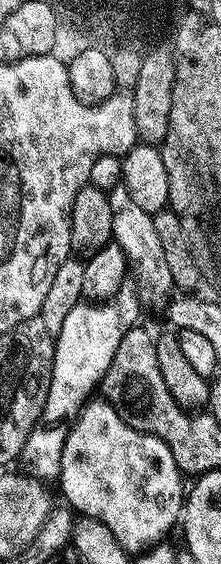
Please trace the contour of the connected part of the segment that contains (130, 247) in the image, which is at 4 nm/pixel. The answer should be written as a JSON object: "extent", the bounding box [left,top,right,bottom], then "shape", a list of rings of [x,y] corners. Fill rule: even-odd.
{"extent":[108,187,174,309],"shape":[[[123,187],[113,189],[108,194],[108,202],[110,203],[110,215],[114,215],[112,241],[118,247],[122,247],[128,260],[130,277],[131,280],[136,280],[134,288],[141,306],[148,308],[149,305],[152,309],[162,307],[164,309],[166,302],[173,296],[174,286],[170,267],[166,267],[166,251],[162,251],[162,239],[158,239],[158,231],[154,231],[152,214],[142,211],[142,207],[138,207],[138,203],[130,199],[130,195]],[[164,300],[166,300],[165,303]]]}

